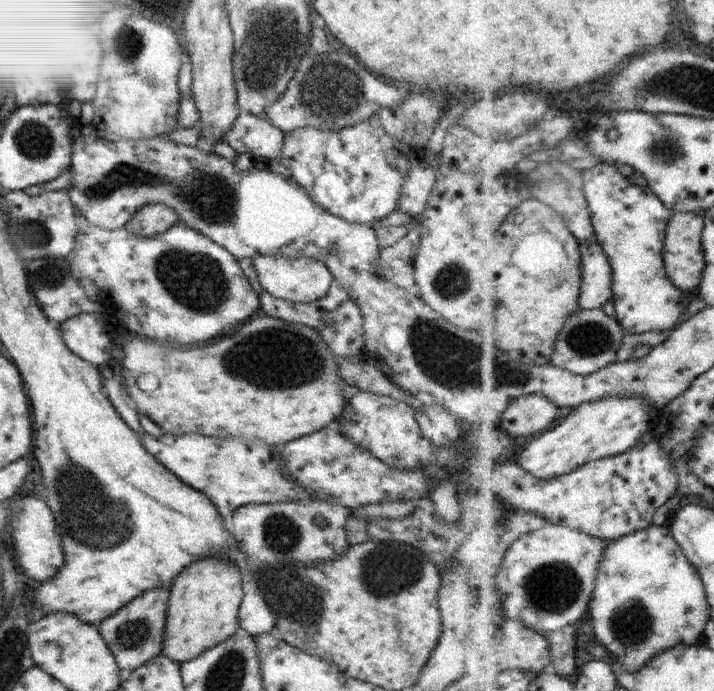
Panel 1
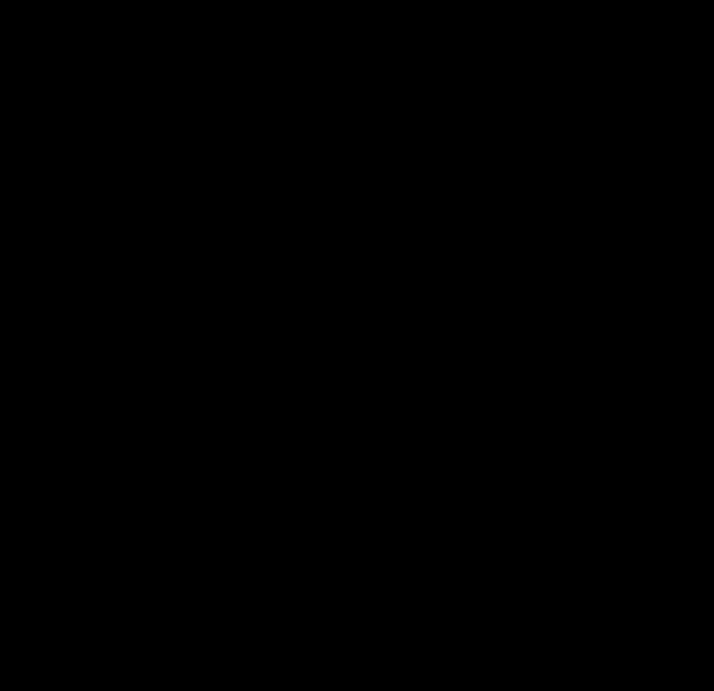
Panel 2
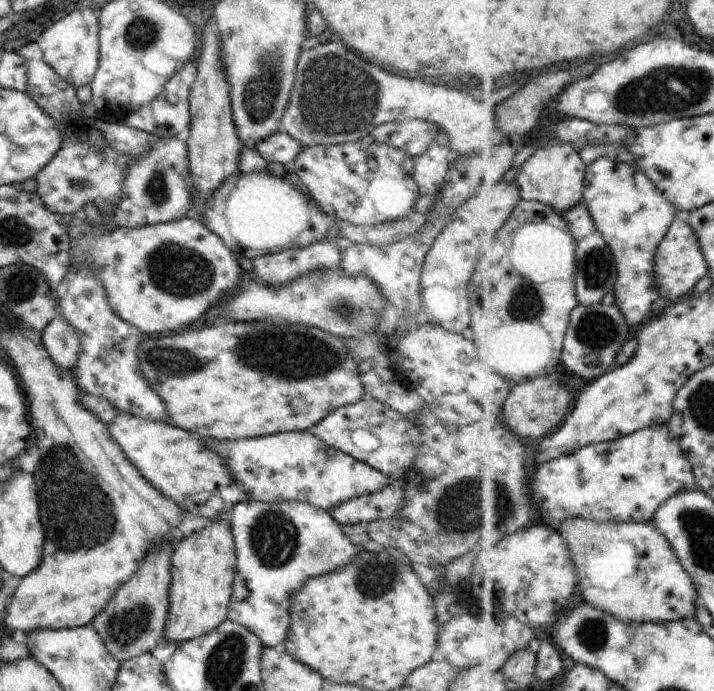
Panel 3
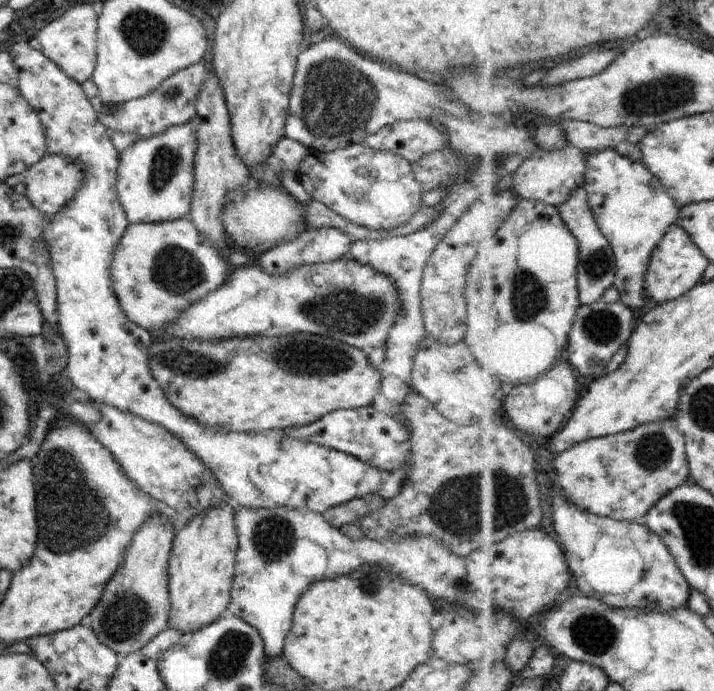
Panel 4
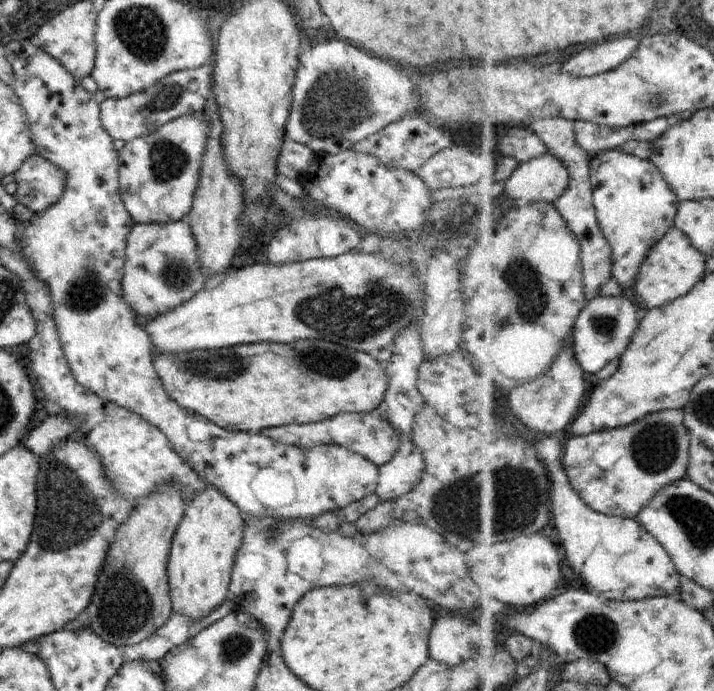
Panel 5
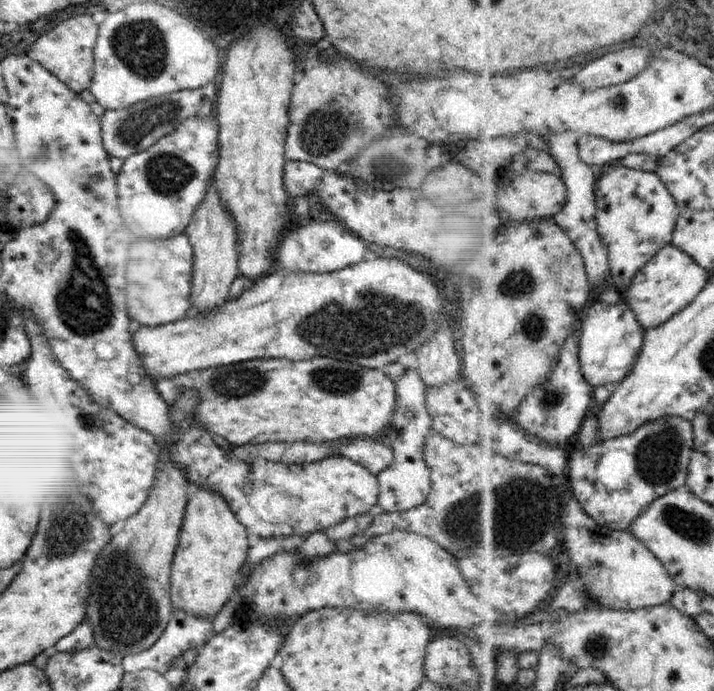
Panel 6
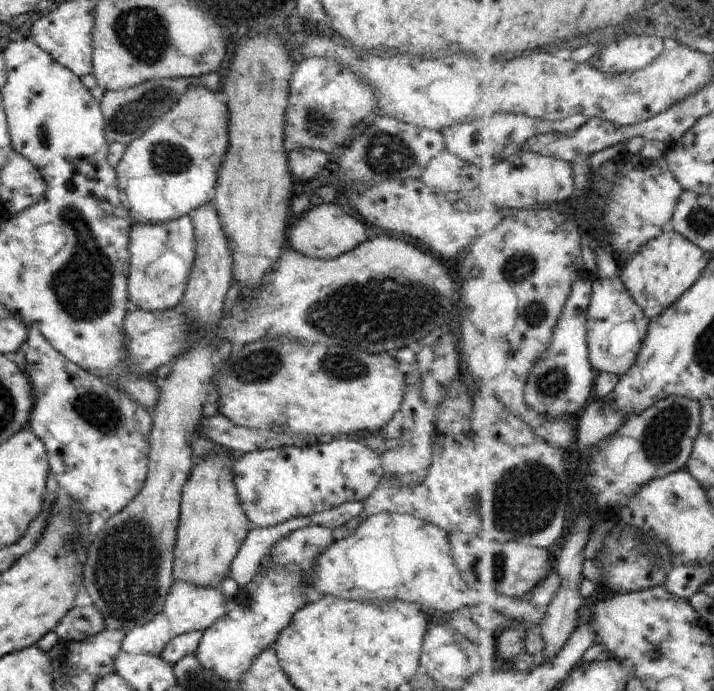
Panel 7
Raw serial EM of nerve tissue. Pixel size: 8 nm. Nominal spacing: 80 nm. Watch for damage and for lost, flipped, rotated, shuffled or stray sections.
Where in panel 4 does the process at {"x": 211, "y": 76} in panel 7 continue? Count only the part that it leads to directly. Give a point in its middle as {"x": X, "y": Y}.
{"x": 172, "y": 104}

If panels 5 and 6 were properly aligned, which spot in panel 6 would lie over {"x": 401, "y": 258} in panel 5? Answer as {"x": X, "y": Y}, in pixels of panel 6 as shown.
{"x": 400, "y": 273}

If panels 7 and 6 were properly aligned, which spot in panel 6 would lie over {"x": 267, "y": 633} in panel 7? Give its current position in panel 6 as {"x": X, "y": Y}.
{"x": 268, "y": 648}

